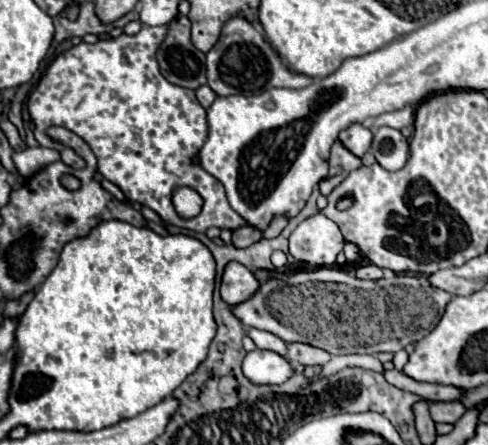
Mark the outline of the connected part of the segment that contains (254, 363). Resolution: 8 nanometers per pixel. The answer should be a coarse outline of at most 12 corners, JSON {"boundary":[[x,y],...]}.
{"boundary":[[254,349],[242,373],[254,385],[280,385],[294,373],[272,351]]}

